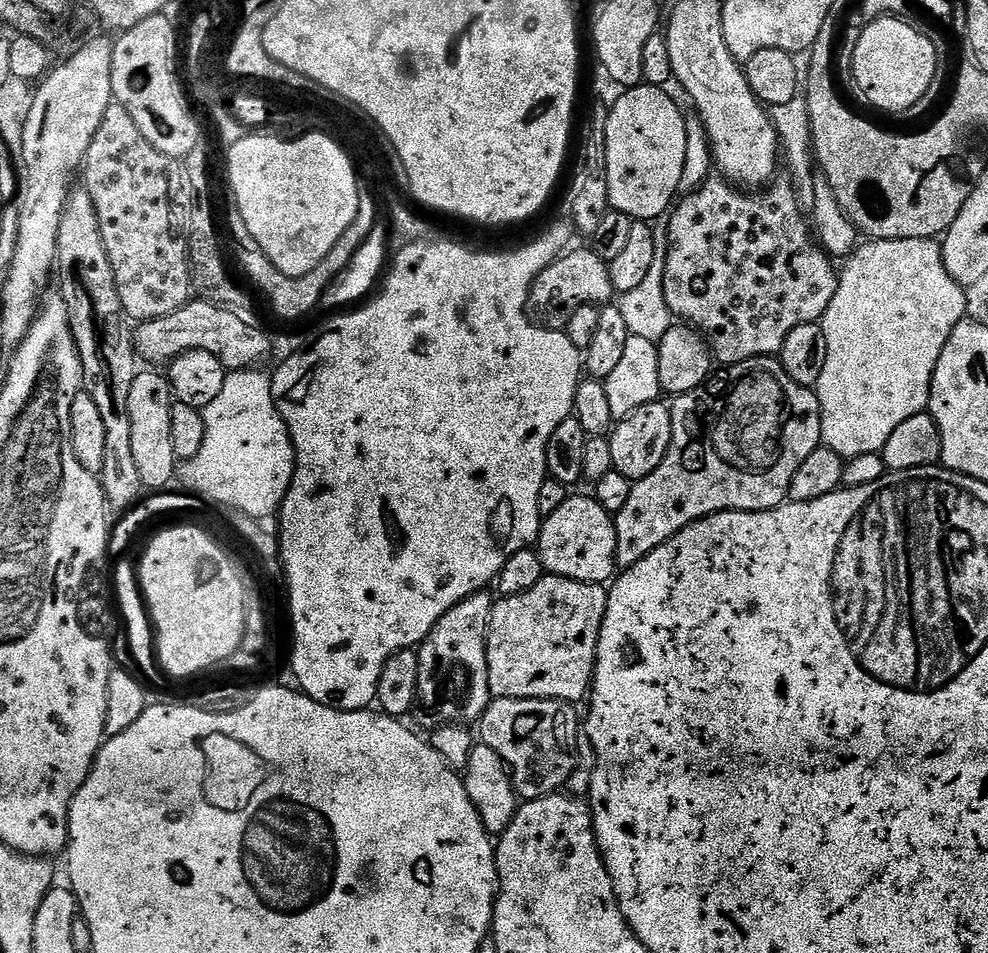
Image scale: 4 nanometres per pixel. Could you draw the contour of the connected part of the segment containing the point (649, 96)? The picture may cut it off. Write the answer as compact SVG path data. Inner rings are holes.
M643 82L621 91L616 105L607 109L608 120L603 124L609 205L636 222L655 221L655 216L673 207L680 192L682 166L686 166L688 120L664 92L663 87Z

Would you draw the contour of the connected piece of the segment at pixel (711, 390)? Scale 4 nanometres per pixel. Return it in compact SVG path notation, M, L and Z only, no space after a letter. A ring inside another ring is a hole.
M759 356L741 364L725 367L720 370L720 373L718 372L715 373L715 376L717 375L716 380L714 376L703 386L694 389L692 392L687 392L685 396L677 396L671 401L673 403L672 416L670 415L672 441L668 447L666 458L662 458L658 470L654 470L646 478L633 483L632 493L626 502L626 506L622 506L622 510L615 513L616 563L621 569L634 566L634 562L646 558L646 554L650 554L650 550L662 546L674 534L678 534L686 526L690 526L695 520L701 520L704 516L712 516L716 512L768 512L771 508L776 508L779 504L785 503L788 500L790 482L794 482L794 474L798 470L798 466L802 466L802 462L806 462L806 458L810 458L810 454L814 454L814 450L821 447L820 403L816 393L813 389L804 388L793 382L786 374L784 367L781 366L779 359L771 356Z

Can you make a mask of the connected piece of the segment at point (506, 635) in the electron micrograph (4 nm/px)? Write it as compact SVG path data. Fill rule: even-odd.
M545 574L528 592L497 599L488 623L488 690L498 700L577 702L589 695L608 588Z

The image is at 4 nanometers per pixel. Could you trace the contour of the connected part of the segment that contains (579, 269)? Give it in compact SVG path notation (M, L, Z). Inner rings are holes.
M570 252L553 260L552 265L542 270L532 283L526 311L529 320L538 328L547 328L550 332L567 329L574 310L591 304L604 306L611 301L608 299L613 299L606 260L592 252Z

